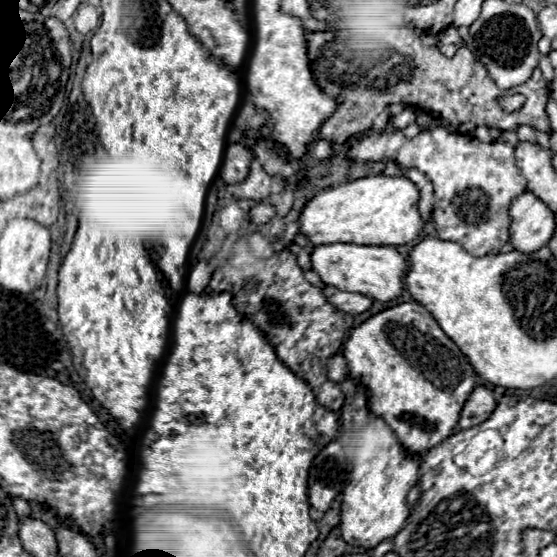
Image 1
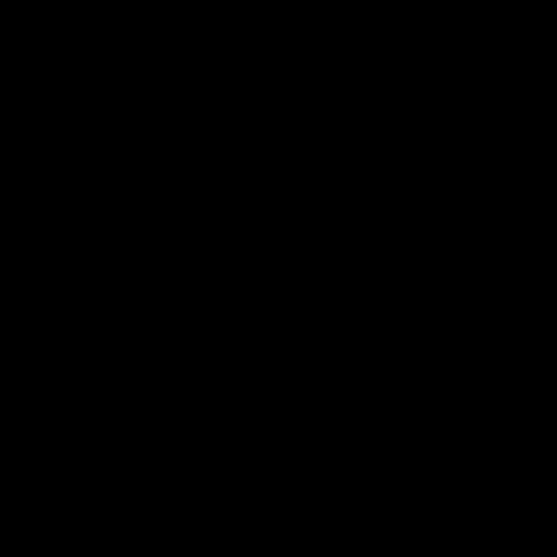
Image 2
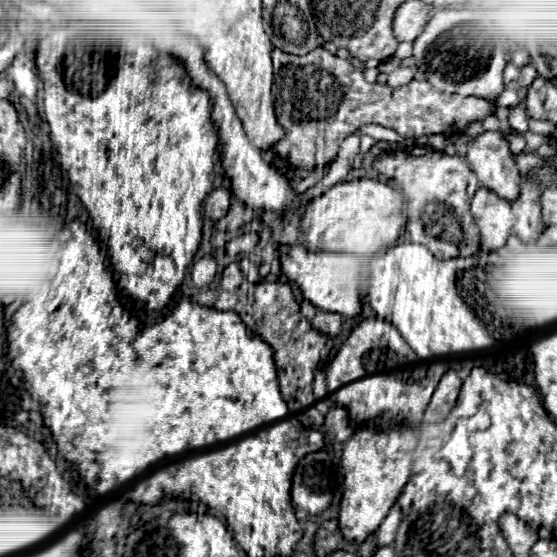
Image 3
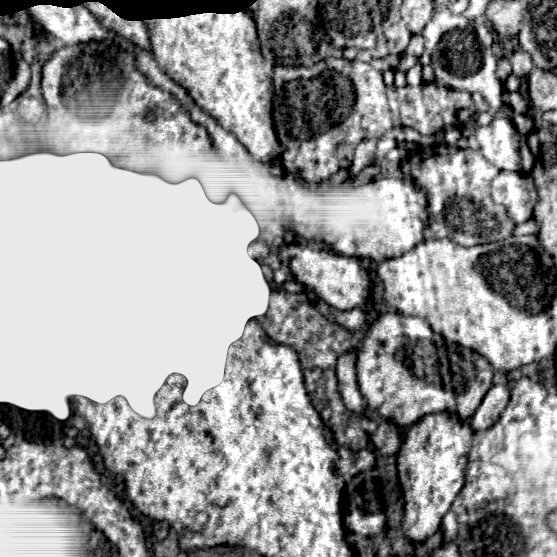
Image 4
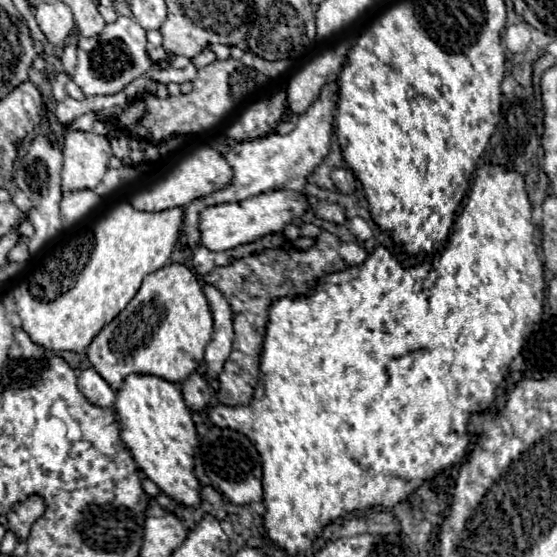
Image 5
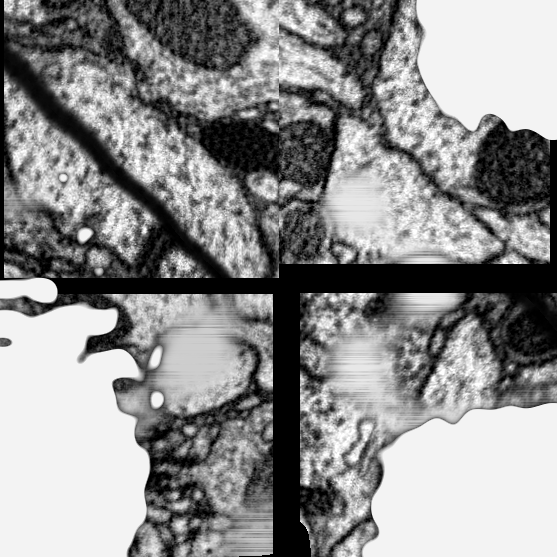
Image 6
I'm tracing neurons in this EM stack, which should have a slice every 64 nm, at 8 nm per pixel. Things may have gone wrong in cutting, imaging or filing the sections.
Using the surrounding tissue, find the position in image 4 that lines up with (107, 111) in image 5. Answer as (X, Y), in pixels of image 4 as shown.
(469, 98)

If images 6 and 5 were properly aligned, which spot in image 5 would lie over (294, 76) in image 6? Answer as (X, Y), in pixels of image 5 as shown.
(262, 151)

